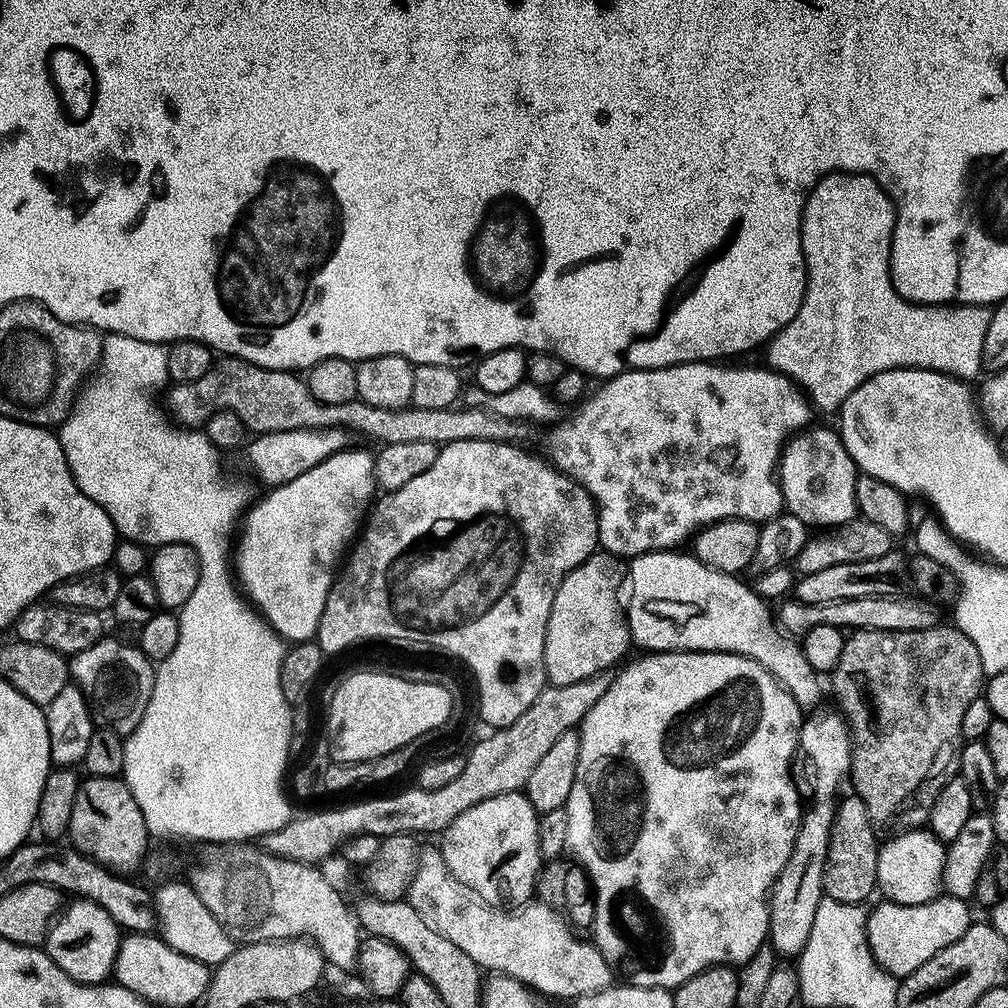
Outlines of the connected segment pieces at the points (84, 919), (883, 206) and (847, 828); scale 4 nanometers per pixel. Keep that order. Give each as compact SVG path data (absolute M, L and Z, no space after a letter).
M76 898L72 902L73 904L69 908L67 905L60 915L53 920L52 927L48 929L48 935L45 936L42 947L58 966L58 970L66 970L66 974L70 974L70 978L74 978L74 982L79 984L103 984L115 973L122 929L102 906L93 901Z
M831 172L827 178L818 181L812 187L812 192L804 203L802 218L800 219L800 245L808 269L808 286L804 290L804 301L798 310L798 314L781 332L776 333L771 340L767 341L768 361L766 361L766 364L771 371L787 376L789 380L799 385L810 397L811 403L817 409L820 407L824 412L835 413L838 406L843 404L846 397L852 393L852 389L859 384L865 384L869 378L877 376L879 372L885 372L891 368L932 368L935 372L944 372L947 376L969 378L968 376L974 375L976 371L981 371L984 363L982 350L986 342L986 334L978 334L978 330L964 330L964 304L925 306L903 300L901 296L896 295L896 290L892 287L890 261L892 258L892 236L896 232L897 215L898 209L892 203L888 193L880 187L880 183L874 177L867 176L864 172Z
M849 794L836 806L832 819L828 857L824 867L825 897L840 903L863 905L867 896L877 891L876 863L878 862L878 839L874 822L870 818L870 810L866 810L866 802L861 796Z

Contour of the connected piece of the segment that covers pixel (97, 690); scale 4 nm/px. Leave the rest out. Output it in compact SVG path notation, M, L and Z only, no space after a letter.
M102 638L94 642L90 650L82 650L82 654L71 657L68 670L86 698L95 727L109 728L126 738L138 722L142 722L142 714L146 714L156 681L156 668L135 643L123 644L120 640L108 639Z

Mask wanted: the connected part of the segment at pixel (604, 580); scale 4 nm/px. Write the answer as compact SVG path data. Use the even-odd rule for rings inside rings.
M597 550L590 558L586 558L586 562L582 562L577 568L570 570L564 581L558 586L558 594L554 594L554 606L550 610L550 622L546 626L546 642L544 643L544 674L549 685L570 686L570 682L582 682L586 678L598 675L599 672L608 672L611 664L619 665L625 659L624 651L630 648L630 633L626 612L622 607L622 592L620 596L620 576L622 580L622 564L621 568L620 564L621 561L617 557L603 550Z

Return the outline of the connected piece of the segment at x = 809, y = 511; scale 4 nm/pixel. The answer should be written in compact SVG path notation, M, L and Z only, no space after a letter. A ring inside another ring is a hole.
M809 427L791 437L784 445L784 451L778 461L778 483L784 495L784 508L793 512L802 522L809 526L843 526L857 515L856 511L856 477L858 469L850 458L846 446L840 440L839 431L828 428Z

